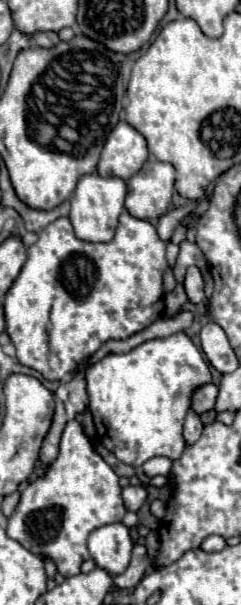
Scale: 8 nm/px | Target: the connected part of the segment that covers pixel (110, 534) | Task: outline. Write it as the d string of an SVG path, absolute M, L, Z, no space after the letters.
M122 523L104 525L94 529L88 537L88 551L96 567L108 571L112 577L126 571L130 563L134 541L130 539L130 529Z

